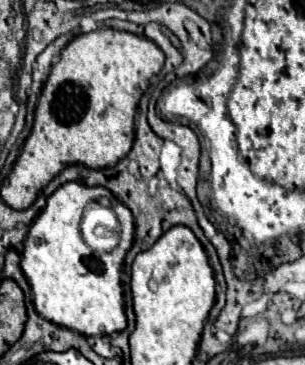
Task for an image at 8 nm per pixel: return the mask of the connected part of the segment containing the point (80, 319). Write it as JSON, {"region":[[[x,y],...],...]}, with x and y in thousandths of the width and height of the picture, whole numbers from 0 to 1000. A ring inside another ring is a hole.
{"region":[[[220,499],[193,510],[154,548],[154,564],[108,603],[82,652],[69,701],[69,734],[95,767],[115,844],[154,877],[252,904],[279,921],[357,921],[397,910],[416,893],[403,849],[397,729],[416,685],[430,679],[443,636],[436,586],[338,510],[279,510],[259,499]],[[292,553],[364,564],[397,608],[397,663],[364,690],[305,690],[272,668],[259,608]]]}

